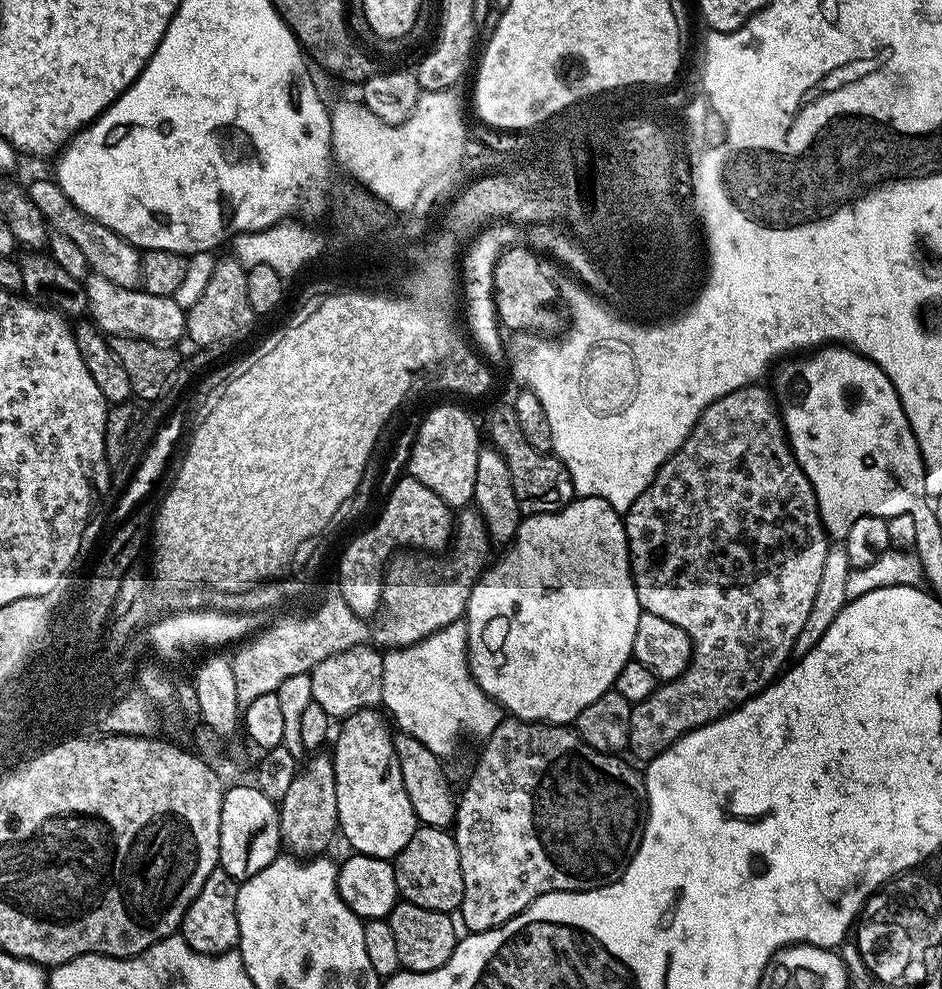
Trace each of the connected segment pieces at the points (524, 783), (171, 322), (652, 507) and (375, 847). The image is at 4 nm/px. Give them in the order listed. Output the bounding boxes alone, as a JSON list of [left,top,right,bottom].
[[454,718,648,932],[84,274,186,346],[622,382,830,762],[330,708,418,860]]

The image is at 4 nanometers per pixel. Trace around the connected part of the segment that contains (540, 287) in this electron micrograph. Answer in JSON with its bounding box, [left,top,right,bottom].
[493,244,562,336]

